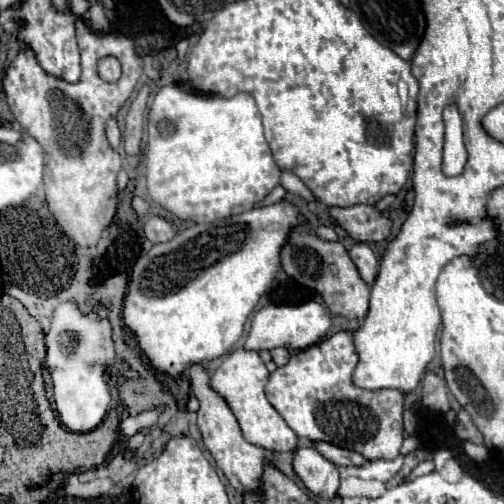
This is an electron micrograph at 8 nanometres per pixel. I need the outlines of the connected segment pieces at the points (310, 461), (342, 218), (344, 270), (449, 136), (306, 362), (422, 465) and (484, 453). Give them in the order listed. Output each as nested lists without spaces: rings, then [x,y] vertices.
[[[301,445],[295,449],[293,469],[305,483],[309,491],[319,497],[331,499],[337,495],[339,487],[339,471],[329,459],[325,459],[319,451],[313,451],[311,445]]]
[[[373,205],[333,207],[333,219],[355,239],[355,241],[381,241],[389,237],[391,221],[385,219]]]
[[[299,227],[291,231],[291,237],[281,251],[281,259],[283,259],[283,269],[301,285],[315,289],[323,297],[325,305],[333,315],[343,315],[347,319],[357,319],[357,321],[365,319],[369,311],[371,287],[363,283],[355,263],[351,261],[349,253],[341,243],[323,241],[317,235],[309,235],[303,227]]]
[[[455,105],[447,107],[443,113],[445,121],[445,151],[443,151],[443,173],[459,175],[467,161],[467,151],[463,145],[463,127],[461,115]]]
[[[339,331],[317,345],[293,353],[287,365],[271,373],[265,395],[285,423],[311,443],[333,443],[357,451],[369,461],[395,459],[403,441],[405,393],[397,389],[369,391],[357,387],[353,383],[357,361],[353,331]]]
[[[431,460],[422,461],[413,469],[411,474],[404,480],[404,482],[408,482],[409,480],[413,480],[419,476],[426,475],[432,472],[434,469],[434,463]]]
[[[462,441],[462,448],[471,459],[478,462],[485,461],[489,455],[489,450],[485,445],[475,445],[469,441]]]

